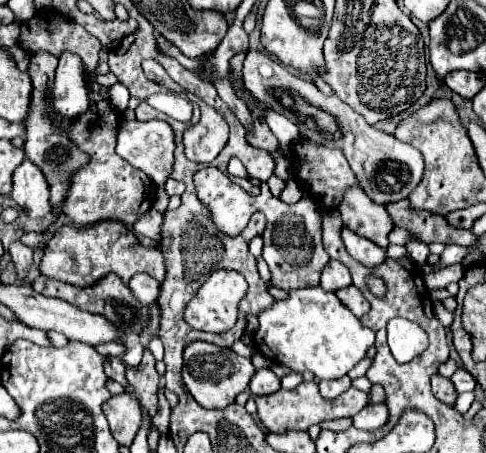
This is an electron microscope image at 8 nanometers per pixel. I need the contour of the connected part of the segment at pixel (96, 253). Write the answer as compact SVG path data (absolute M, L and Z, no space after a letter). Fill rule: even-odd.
M101 220L87 228L75 228L67 224L59 226L43 252L41 272L49 278L63 280L73 286L89 286L109 272L115 272L123 282L129 282L129 278L137 272L147 272L149 276L163 284L165 260L161 252L141 244L139 238L123 222Z

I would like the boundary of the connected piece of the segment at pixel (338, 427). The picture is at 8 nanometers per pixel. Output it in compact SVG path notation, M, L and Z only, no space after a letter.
M339 418L339 420L323 422L323 424L321 424L321 428L327 428L327 430L331 430L331 432L343 432L343 430L347 430L351 424L353 424L353 420L351 420L351 418Z

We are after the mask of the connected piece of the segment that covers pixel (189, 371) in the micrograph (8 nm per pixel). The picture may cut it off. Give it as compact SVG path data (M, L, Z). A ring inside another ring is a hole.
M193 342L185 348L183 364L183 382L191 396L203 408L225 408L233 404L235 396L249 386L249 378L255 374L255 368L249 358L241 358L229 348L217 348L205 342Z

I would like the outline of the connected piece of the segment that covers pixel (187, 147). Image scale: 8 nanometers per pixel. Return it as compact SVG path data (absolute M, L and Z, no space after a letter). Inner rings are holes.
M201 102L201 119L183 132L183 152L191 162L213 162L227 142L225 120Z

